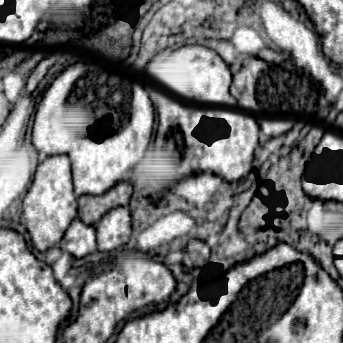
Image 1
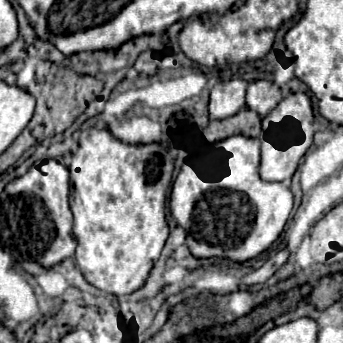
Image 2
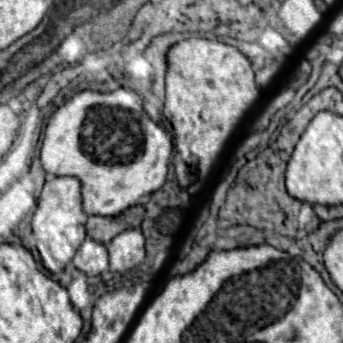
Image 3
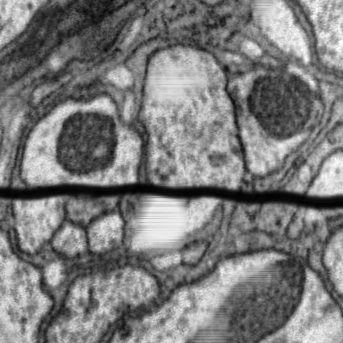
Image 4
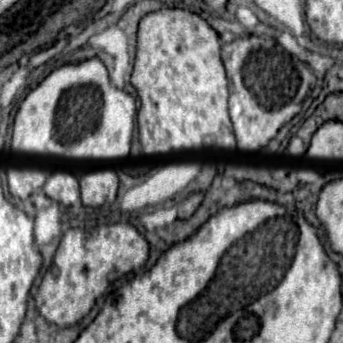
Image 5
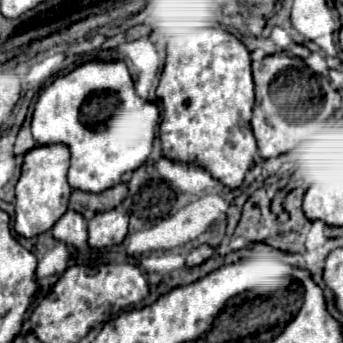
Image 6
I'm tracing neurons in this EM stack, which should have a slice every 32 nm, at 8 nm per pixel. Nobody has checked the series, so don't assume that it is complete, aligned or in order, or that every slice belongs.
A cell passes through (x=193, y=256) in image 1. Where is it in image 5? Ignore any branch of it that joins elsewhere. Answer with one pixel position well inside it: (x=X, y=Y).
(x=188, y=207)

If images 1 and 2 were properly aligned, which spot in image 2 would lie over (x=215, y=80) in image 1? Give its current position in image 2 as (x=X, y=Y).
(x=92, y=252)

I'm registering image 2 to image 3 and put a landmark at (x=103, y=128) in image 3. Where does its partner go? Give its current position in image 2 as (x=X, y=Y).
(x=230, y=228)

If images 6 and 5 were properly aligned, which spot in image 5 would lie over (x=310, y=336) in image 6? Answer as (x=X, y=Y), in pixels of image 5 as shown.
(x=313, y=281)

